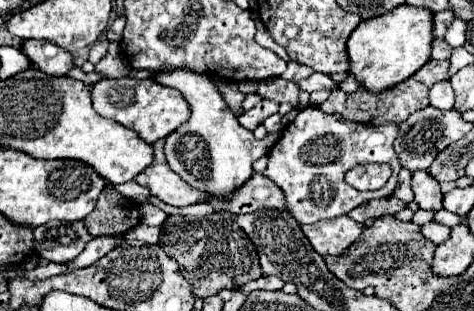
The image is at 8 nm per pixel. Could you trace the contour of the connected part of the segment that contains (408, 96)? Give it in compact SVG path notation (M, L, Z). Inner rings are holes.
M429 60L419 70L419 74L415 74L415 78L409 78L407 82L401 82L401 86L389 88L387 92L381 92L381 94L371 94L367 90L357 90L353 96L345 94L343 90L335 90L317 108L323 110L325 114L337 114L337 116L341 116L345 120L351 120L351 122L361 122L361 124L373 124L375 126L384 125L387 122L395 122L395 124L399 125L401 122L405 122L413 112L417 112L419 108L427 108L429 106L429 98L427 98L429 88L435 82L447 80L447 70L449 70L449 60Z

